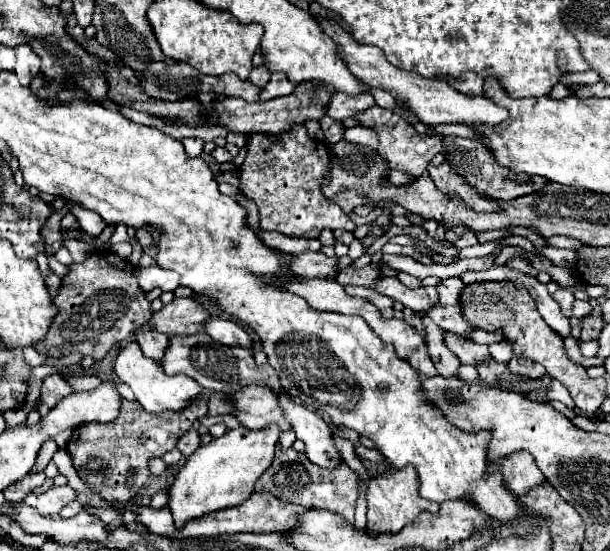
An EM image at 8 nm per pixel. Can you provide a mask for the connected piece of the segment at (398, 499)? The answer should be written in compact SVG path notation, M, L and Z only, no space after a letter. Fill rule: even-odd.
M413 465L403 469L389 469L371 479L367 487L367 529L369 533L397 533L407 523L415 521L421 511L437 511L439 505L419 497L419 475Z

